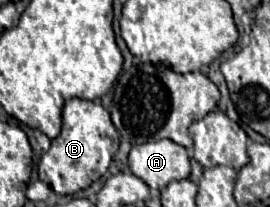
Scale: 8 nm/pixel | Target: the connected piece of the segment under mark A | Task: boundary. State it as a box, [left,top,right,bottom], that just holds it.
[128,140,190,190]

